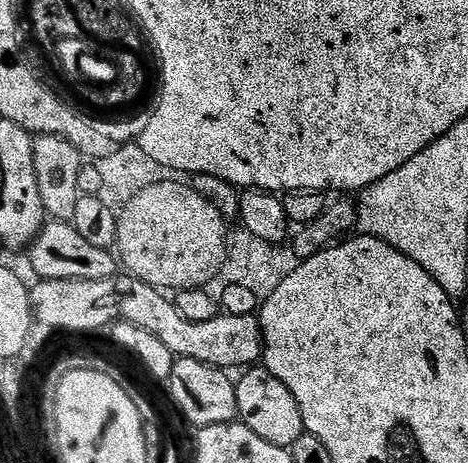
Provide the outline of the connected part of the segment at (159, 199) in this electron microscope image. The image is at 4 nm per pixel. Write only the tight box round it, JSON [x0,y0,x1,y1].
[117,189,229,293]

